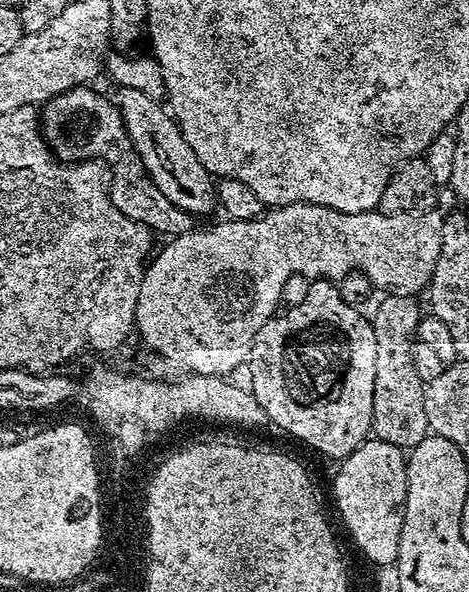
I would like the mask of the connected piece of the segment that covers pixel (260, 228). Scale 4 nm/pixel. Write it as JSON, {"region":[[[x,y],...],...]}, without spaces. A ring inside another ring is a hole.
{"region":[[[281,205],[278,207],[271,207],[266,210],[262,215],[254,217],[252,221],[232,221],[230,219],[223,219],[220,225],[211,225],[208,229],[202,229],[202,227],[196,227],[191,232],[181,235],[180,237],[172,237],[166,243],[167,246],[163,250],[156,252],[154,256],[150,258],[147,270],[143,273],[143,282],[141,283],[141,295],[137,299],[137,311],[135,312],[135,329],[137,333],[143,336],[143,341],[147,344],[148,350],[157,352],[161,356],[167,358],[168,362],[174,363],[175,361],[179,365],[184,365],[187,371],[192,374],[199,374],[201,376],[217,376],[226,378],[229,373],[233,372],[238,365],[246,366],[251,359],[251,348],[253,347],[253,339],[257,335],[257,331],[261,331],[261,327],[271,318],[276,316],[277,310],[280,308],[279,300],[283,297],[283,288],[287,285],[287,280],[290,277],[307,277],[306,279],[338,279],[349,275],[351,272],[363,273],[369,280],[371,280],[372,286],[376,290],[387,289],[383,291],[390,291],[395,295],[415,295],[418,294],[418,289],[426,290],[428,288],[431,276],[433,275],[433,267],[437,263],[437,255],[441,251],[441,231],[443,230],[443,222],[445,220],[444,214],[439,211],[428,211],[426,213],[402,213],[401,215],[389,215],[388,213],[380,213],[378,211],[372,211],[369,213],[346,213],[345,211],[337,211],[336,209],[330,209],[329,207],[321,207],[320,205]]]}

